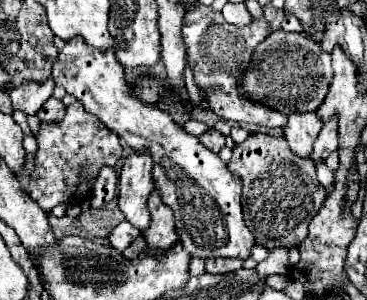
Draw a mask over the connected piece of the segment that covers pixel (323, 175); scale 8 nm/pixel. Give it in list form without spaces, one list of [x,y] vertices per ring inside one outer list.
[[[322,162],[322,164],[318,164],[318,166],[316,166],[316,172],[318,172],[318,182],[320,182],[320,186],[324,186],[326,190],[330,190],[332,180],[334,180],[332,170]]]

